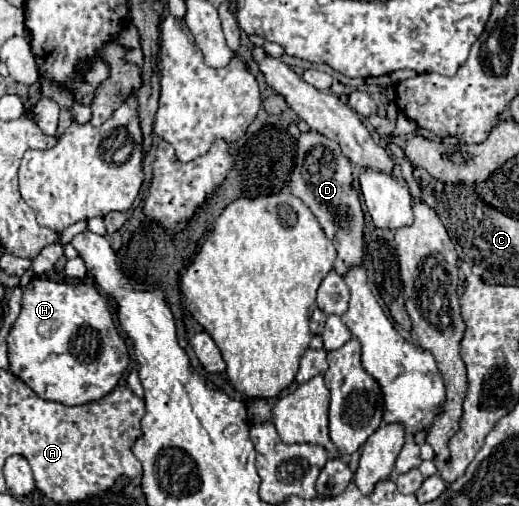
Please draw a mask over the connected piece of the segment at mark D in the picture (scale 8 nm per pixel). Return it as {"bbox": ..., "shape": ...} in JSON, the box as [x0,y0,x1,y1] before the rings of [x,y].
{"bbox":[291,130,363,274],"shape":[[[309,130],[297,140],[297,160],[291,174],[291,192],[301,198],[319,220],[327,238],[337,248],[335,270],[345,274],[351,266],[361,264],[363,256],[363,210],[357,190],[353,188],[353,164],[343,156],[337,142]]]}

